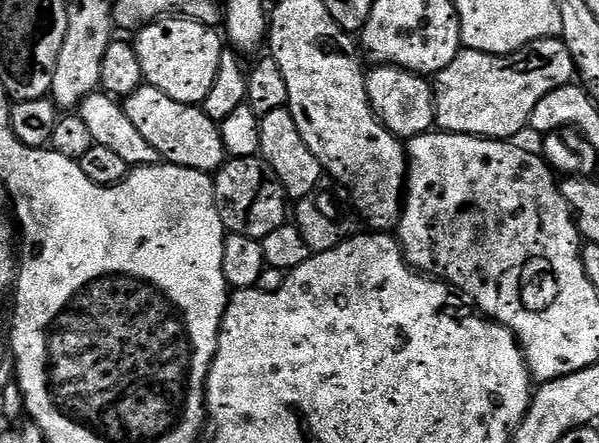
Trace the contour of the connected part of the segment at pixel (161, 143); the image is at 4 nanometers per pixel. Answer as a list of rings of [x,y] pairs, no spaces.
[[[148,86],[139,87],[124,97],[123,107],[135,130],[159,150],[164,163],[210,174],[225,163],[227,155],[218,121],[207,118],[204,107],[175,102],[175,98],[167,98],[163,90]]]

